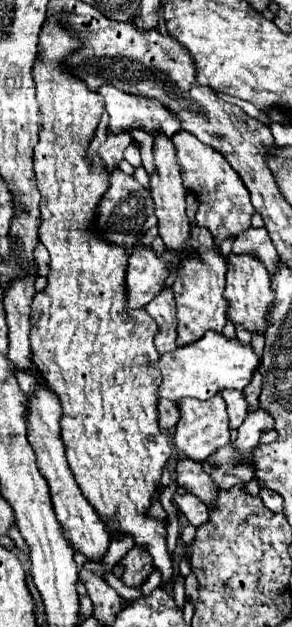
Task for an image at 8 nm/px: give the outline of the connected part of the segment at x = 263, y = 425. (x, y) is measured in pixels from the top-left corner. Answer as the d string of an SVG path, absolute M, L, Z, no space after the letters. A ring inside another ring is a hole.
M259 405L257 409L253 409L253 411L247 413L247 419L245 419L243 425L239 427L239 437L237 437L237 441L233 441L241 459L245 459L245 457L253 451L253 447L259 445L261 435L263 435L265 431L271 431L271 429L275 427L273 423L275 423L273 417L271 417L269 411L265 411L261 405Z

